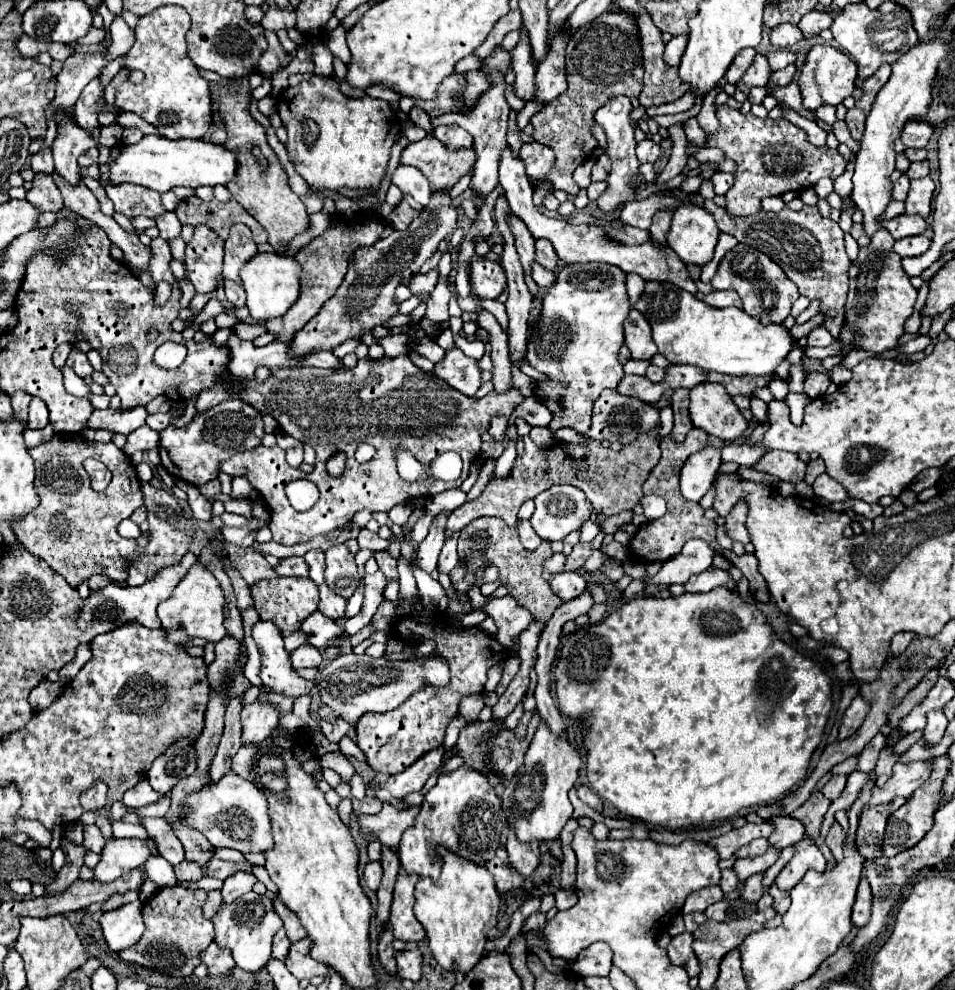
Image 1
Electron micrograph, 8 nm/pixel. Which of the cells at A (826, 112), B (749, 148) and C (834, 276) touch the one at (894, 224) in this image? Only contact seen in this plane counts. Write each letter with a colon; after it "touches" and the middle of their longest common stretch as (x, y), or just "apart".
A: apart
B: apart
C: apart

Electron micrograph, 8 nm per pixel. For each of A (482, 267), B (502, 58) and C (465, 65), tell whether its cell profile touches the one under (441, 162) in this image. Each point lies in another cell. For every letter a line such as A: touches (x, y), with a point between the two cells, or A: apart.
A: apart
B: touches (476, 158)
C: apart

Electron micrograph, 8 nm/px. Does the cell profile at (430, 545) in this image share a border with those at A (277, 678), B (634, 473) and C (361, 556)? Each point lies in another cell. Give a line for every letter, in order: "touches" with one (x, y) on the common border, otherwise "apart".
A: apart
B: touches (445, 525)
C: apart

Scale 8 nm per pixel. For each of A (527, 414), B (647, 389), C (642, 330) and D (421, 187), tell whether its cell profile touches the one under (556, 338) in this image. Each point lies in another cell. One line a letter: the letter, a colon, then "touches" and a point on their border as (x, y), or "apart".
A: touches (549, 410)
B: touches (619, 381)
C: touches (623, 325)
D: apart

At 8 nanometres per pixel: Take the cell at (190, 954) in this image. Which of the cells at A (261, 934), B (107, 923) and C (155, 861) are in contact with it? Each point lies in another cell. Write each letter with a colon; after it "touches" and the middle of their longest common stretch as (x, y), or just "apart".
A: touches (214, 930)
B: touches (141, 935)
C: touches (168, 886)

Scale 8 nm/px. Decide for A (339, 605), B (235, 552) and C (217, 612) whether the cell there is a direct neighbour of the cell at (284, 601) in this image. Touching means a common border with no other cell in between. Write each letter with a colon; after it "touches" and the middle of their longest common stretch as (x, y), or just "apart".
A: touches (318, 598)
B: touches (264, 579)
C: apart

